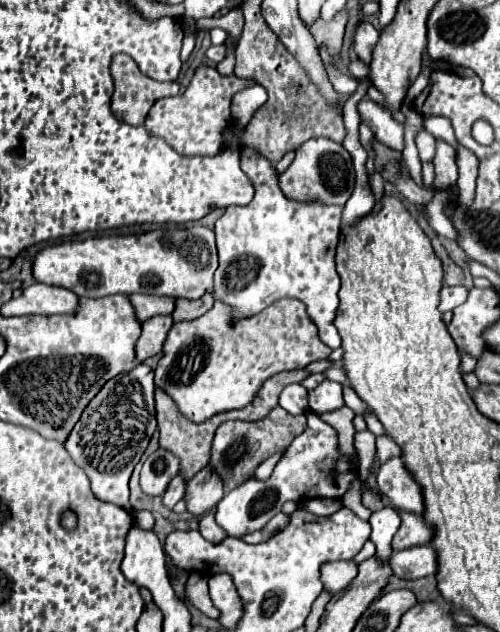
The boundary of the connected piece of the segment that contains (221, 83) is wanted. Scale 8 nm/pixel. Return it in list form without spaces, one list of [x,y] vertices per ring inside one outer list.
[[[201,64],[183,96],[159,100],[151,108],[151,114],[145,120],[145,130],[151,136],[163,138],[175,152],[183,156],[215,156],[225,148],[223,134],[231,120],[231,98],[255,84],[257,82],[253,78],[237,78],[235,74],[223,76],[217,72],[217,68]]]

